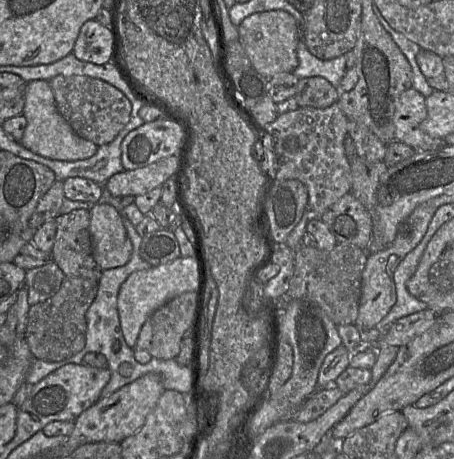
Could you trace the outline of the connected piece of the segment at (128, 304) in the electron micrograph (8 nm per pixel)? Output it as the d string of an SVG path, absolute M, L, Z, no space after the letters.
M179 257L171 262L133 272L122 284L117 308L126 344L134 349L141 327L146 320L168 301L186 292L197 291L200 283L199 265L194 257Z

